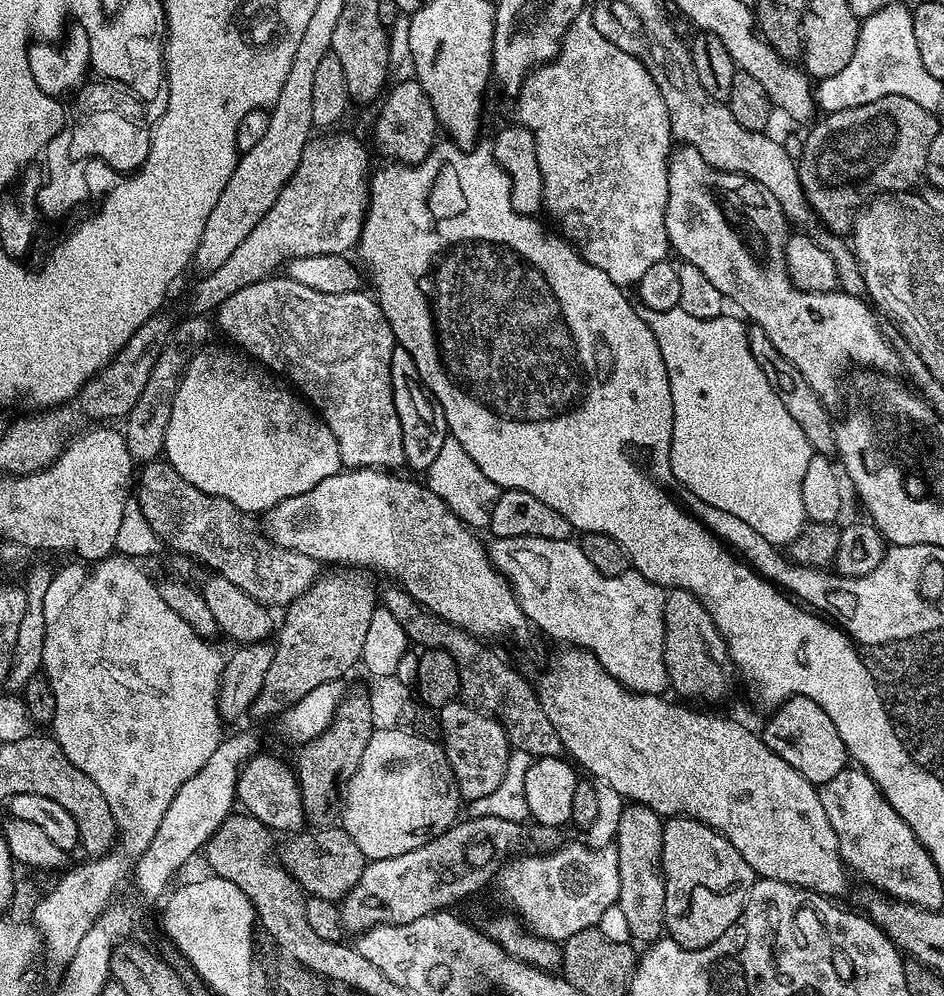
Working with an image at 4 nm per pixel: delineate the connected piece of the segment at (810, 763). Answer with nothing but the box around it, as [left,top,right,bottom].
[762,696,849,786]

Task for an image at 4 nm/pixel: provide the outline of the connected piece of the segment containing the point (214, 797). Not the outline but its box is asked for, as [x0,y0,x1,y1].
[134,732,257,901]

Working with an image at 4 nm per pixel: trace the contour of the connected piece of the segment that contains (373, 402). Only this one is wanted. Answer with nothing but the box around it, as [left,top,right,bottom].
[214,278,403,469]

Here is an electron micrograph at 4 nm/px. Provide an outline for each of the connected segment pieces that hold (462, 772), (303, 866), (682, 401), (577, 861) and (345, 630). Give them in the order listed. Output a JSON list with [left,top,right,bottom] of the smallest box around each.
[[438,702,510,802],[278,826,366,902],[639,307,814,546],[494,842,618,942],[251,570,378,717]]

